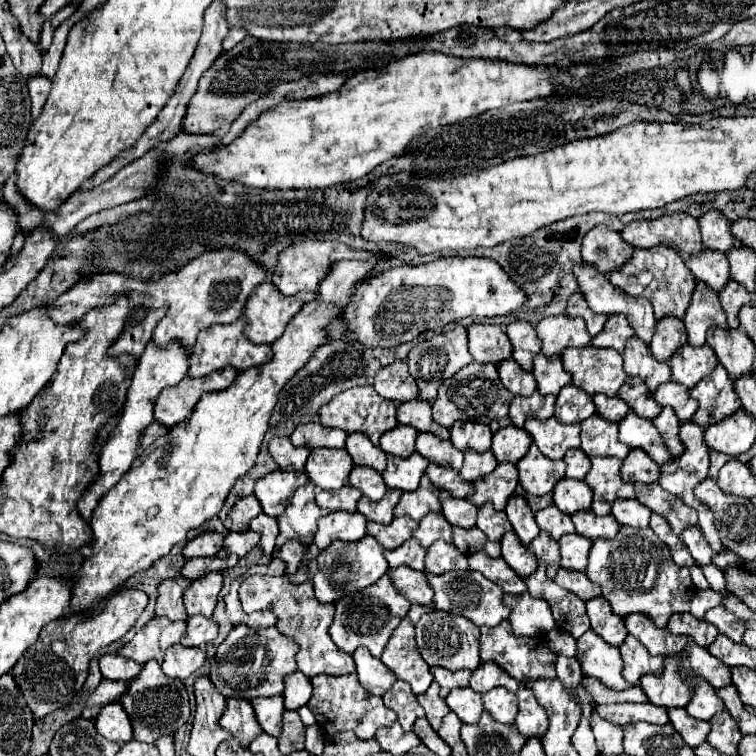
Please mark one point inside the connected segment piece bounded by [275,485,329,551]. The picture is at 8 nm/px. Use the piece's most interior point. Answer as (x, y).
(299, 521)

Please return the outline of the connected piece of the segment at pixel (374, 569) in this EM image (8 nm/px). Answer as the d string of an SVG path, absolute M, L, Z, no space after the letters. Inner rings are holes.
M365 535L357 543L347 543L347 541L331 543L331 547L323 549L317 555L317 573L313 577L315 597L321 603L333 603L349 593L355 593L367 585L377 583L377 579L383 577L389 569L389 563L385 561L383 551L385 549L379 547L379 543L371 535Z

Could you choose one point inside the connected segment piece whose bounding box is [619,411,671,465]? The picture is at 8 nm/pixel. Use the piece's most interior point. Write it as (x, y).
(634, 431)

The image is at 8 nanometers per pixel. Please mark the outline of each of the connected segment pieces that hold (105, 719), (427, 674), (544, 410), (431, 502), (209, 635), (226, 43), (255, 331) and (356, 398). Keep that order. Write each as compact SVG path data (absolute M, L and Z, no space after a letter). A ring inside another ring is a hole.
M111 703L103 707L95 719L99 735L103 735L109 741L127 743L133 739L133 729L127 713L123 711L121 703Z
M407 617L393 631L381 655L381 661L397 675L397 679L407 681L415 695L427 691L427 687L433 681L429 665L421 659L415 647L415 631Z
M535 391L531 397L515 397L509 407L509 417L515 427L523 427L525 419L549 419L555 409L555 397L543 397L539 391Z
M423 475L417 491L405 493L401 501L395 507L395 517L407 515L415 521L419 521L425 513L441 513L441 503L439 503L439 489L435 489L429 479Z
M189 617L187 619L187 631L181 639L181 645L205 649L205 645L217 637L217 629L219 629L219 625L213 619Z
M229 29L227 37L223 39L223 49L225 49L225 51L233 49L233 47L235 47L239 41L243 41L243 39L245 39L245 35L247 35L247 33L243 33L243 31L237 31L237 29Z
M265 281L263 285L257 287L257 291L249 297L247 301L247 313L243 311L243 317L247 317L247 337L253 343L273 343L275 339L279 339L287 327L287 323L293 319L293 315L297 315L303 305L307 301L311 301L315 297L315 293L297 293L297 295L283 295L277 287L273 287L271 281Z
M355 387L355 389L347 389L347 391L339 393L335 399L331 399L331 403L321 407L319 409L319 421L325 427L343 429L347 433L355 433L355 431L365 433L375 445L379 445L379 437L385 431L391 431L397 427L395 411L397 411L397 405L379 397L373 387Z

